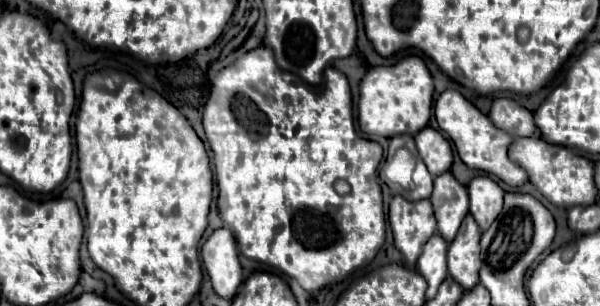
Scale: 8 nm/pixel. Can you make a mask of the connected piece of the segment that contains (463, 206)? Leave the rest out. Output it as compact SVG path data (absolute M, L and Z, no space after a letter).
M451 172L435 178L435 188L431 194L431 204L437 218L437 232L451 242L469 212L467 188L459 184Z

